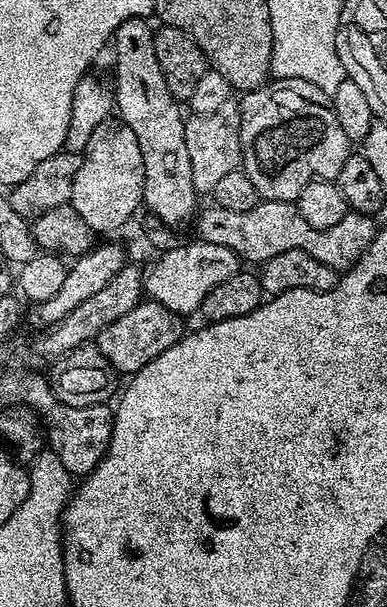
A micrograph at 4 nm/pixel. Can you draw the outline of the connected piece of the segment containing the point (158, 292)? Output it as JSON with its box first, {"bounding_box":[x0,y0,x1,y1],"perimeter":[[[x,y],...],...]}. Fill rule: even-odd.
{"bounding_box":[143,241,243,317],"perimeter":[[[200,241],[192,242],[182,242],[176,247],[162,250],[158,254],[161,256],[154,261],[153,268],[149,272],[146,270],[143,275],[144,294],[152,302],[163,305],[182,317],[193,314],[196,316],[203,305],[203,297],[207,297],[207,293],[211,293],[211,289],[215,289],[215,285],[223,285],[223,281],[235,277],[243,269],[243,261],[231,249],[227,249],[227,245],[211,245]]]}

